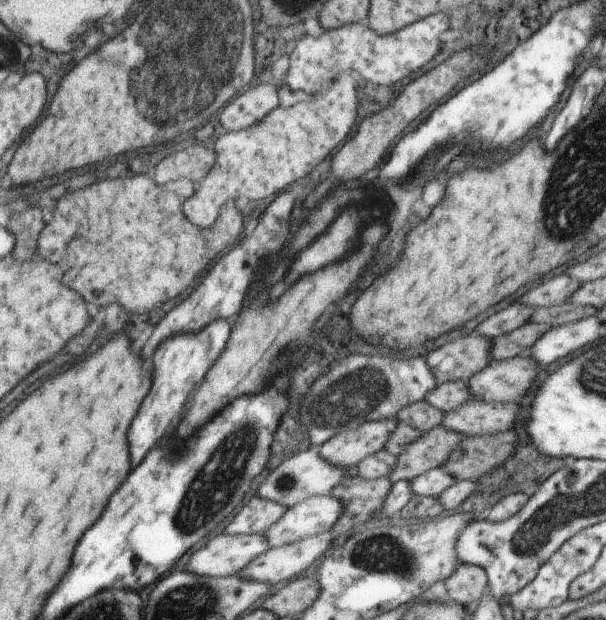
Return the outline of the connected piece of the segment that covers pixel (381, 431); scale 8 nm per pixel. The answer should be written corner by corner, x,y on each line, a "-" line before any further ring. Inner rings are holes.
393,417
373,419
361,423
356,429
335,436
317,447
318,453
338,467
357,467
368,456
384,449
399,421

